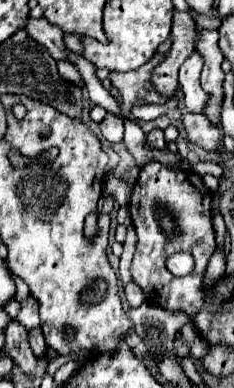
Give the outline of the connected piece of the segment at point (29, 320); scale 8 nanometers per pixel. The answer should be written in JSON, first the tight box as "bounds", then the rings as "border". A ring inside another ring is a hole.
{"bounds":[17,296,39,330],"border":[[[27,296],[27,298],[21,302],[21,312],[17,314],[17,320],[19,320],[27,330],[39,326],[39,310],[37,310],[37,304],[35,304],[33,296]]]}

